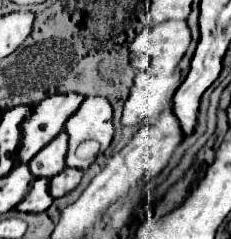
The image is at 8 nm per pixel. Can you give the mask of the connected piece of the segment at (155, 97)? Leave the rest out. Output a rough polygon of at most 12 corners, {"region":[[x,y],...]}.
{"region":[[140,71],[124,103],[122,125],[156,119],[186,79]]}

